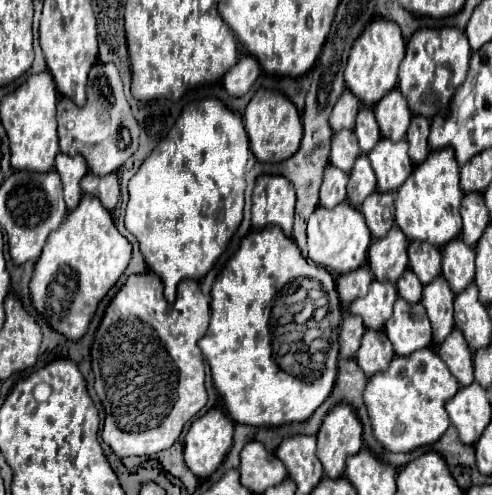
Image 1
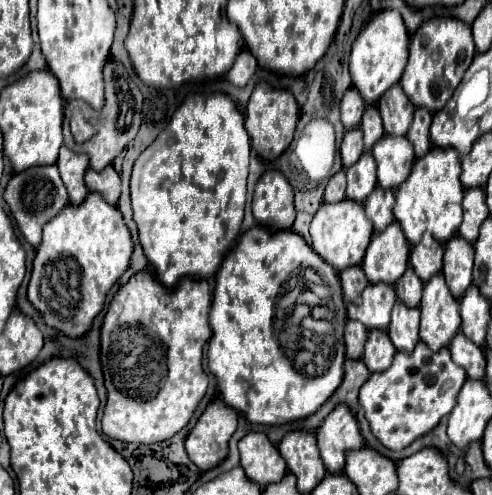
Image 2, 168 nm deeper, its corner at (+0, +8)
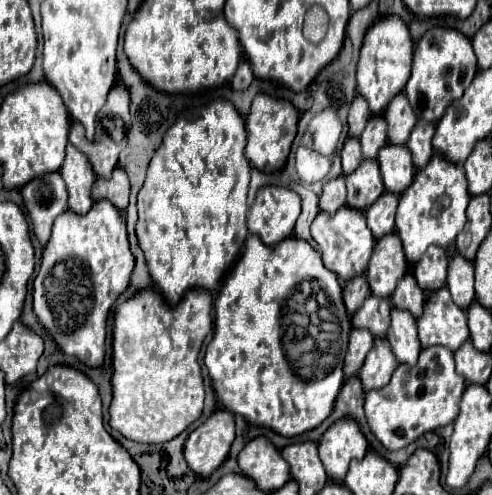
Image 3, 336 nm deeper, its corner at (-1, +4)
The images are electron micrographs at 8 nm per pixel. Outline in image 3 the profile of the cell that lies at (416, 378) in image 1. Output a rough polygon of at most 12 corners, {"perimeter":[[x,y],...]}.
{"perimeter":[[445,346],[365,394],[387,450],[457,418],[465,382]]}

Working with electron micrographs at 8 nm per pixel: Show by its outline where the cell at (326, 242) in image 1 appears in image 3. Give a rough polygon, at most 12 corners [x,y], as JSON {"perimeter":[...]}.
{"perimeter":[[355,208],[319,212],[311,234],[341,280],[363,274],[375,240]]}

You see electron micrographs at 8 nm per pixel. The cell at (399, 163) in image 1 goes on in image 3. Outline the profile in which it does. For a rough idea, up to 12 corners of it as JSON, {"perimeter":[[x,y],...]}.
{"perimeter":[[409,148],[379,152],[385,188],[401,194],[415,176]]}

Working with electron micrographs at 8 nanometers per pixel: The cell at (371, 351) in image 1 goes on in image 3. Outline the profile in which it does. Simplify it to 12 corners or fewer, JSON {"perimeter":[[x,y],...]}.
{"perimeter":[[385,338],[375,344],[359,370],[363,390],[391,380],[397,360]]}

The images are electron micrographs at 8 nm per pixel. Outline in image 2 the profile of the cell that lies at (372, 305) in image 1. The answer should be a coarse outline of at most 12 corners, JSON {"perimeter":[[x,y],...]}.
{"perimeter":[[368,284],[348,318],[386,330],[396,302],[392,284]]}

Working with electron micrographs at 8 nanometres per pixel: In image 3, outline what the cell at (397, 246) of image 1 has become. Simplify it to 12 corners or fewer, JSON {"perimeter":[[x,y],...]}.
{"perimeter":[[397,234],[383,236],[367,268],[371,294],[391,298],[407,274]]}

